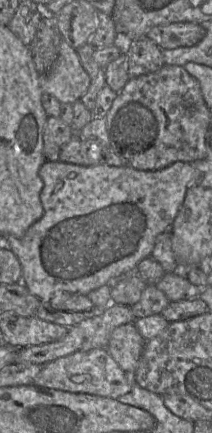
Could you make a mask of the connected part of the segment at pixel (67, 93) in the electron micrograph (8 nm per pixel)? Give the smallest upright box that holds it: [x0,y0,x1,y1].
[40,38,90,104]

